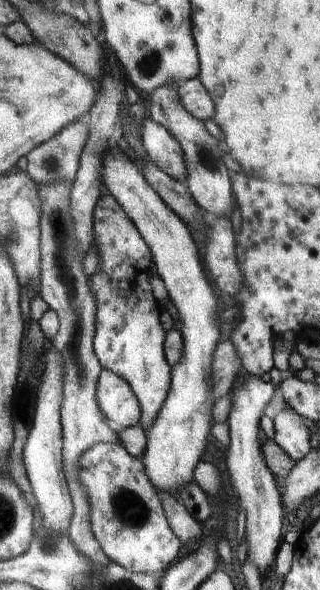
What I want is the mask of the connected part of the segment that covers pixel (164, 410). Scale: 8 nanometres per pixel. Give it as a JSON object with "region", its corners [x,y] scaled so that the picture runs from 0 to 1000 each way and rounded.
{"region":[[[369,249],[322,263],[316,303],[463,412],[491,464],[572,547],[575,597],[566,612],[541,622],[541,653],[525,680],[500,693],[491,712],[456,729],[459,758],[444,776],[450,788],[466,788],[466,808],[491,815],[478,825],[559,842],[559,825],[603,817],[603,795],[641,768],[647,741],[666,720],[666,602],[691,575],[691,558],[678,551],[678,500],[634,459],[616,415],[578,378],[547,368],[547,359],[528,354],[513,336],[497,337],[491,322],[453,307],[428,280]]]}

